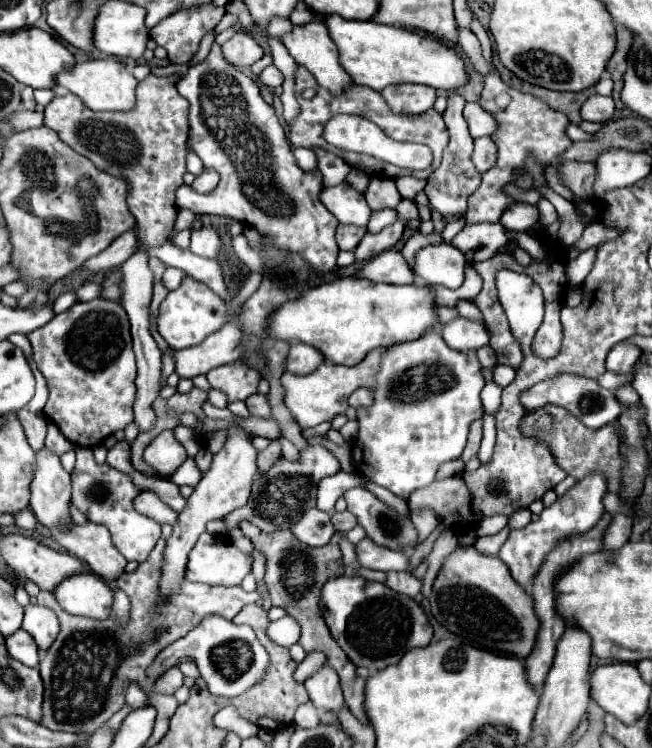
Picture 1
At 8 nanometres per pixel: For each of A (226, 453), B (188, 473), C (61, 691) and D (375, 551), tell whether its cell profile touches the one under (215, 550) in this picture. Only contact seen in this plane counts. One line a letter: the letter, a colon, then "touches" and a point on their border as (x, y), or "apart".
A: touches (189, 553)
B: apart
C: touches (211, 585)
D: apart

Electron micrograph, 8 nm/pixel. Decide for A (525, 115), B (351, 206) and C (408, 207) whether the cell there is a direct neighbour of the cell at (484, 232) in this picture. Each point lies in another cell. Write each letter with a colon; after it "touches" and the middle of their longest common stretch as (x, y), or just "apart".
A: touches (482, 222)
B: apart
C: apart

